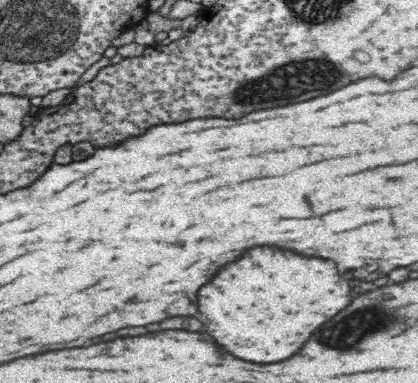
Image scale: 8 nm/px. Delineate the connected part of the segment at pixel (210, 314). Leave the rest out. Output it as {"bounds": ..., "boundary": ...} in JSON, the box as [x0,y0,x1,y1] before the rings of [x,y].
{"bounds":[198,246,350,364],"boundary":[[[274,246],[272,248],[248,248],[238,260],[230,262],[230,264],[224,264],[220,268],[220,272],[214,274],[214,278],[204,284],[200,290],[198,290],[198,314],[200,314],[200,322],[206,326],[208,334],[216,338],[216,342],[220,346],[224,346],[226,350],[230,350],[234,356],[242,358],[242,360],[248,360],[248,362],[260,362],[260,364],[270,364],[270,362],[280,362],[280,360],[286,360],[290,358],[292,354],[296,354],[300,350],[300,346],[310,338],[310,334],[322,326],[326,320],[330,320],[334,314],[338,314],[342,308],[346,308],[350,304],[350,286],[348,282],[338,274],[336,270],[336,264],[332,260],[322,260],[322,258],[314,258],[314,256],[304,256],[304,254],[298,254],[298,252],[290,252],[288,248],[278,248]]]}

